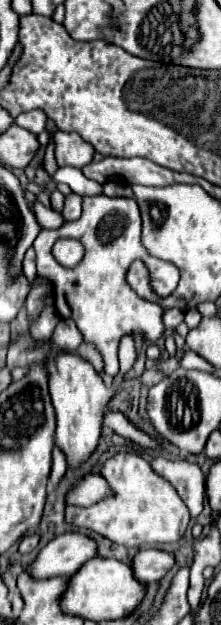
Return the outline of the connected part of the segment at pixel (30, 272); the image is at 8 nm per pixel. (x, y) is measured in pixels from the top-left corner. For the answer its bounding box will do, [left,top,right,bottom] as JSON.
[24,247,36,280]

